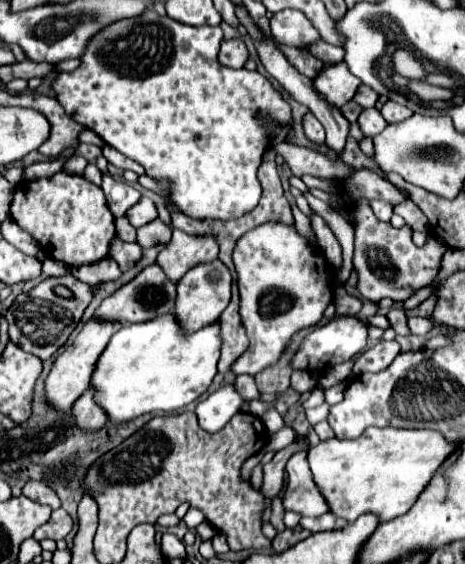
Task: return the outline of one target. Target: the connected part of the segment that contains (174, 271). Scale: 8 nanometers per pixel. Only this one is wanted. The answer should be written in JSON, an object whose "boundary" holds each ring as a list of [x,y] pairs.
{"boundary":[[[180,230],[172,232],[172,240],[158,254],[158,266],[164,270],[170,282],[178,282],[190,268],[212,262],[218,256],[218,244],[214,238],[190,238]]]}

